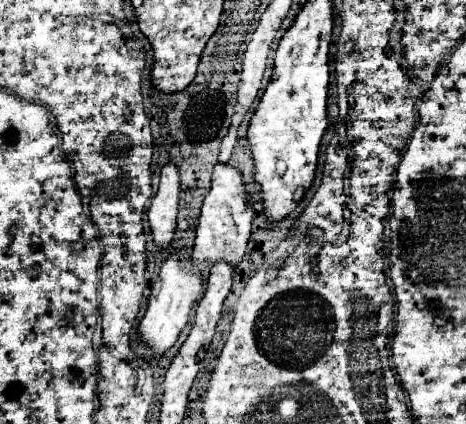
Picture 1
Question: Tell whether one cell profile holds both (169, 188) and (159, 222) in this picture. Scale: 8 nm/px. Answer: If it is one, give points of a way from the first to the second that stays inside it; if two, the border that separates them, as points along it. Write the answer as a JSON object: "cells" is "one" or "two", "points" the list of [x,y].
{"cells":"one","points":[[161,205]]}

